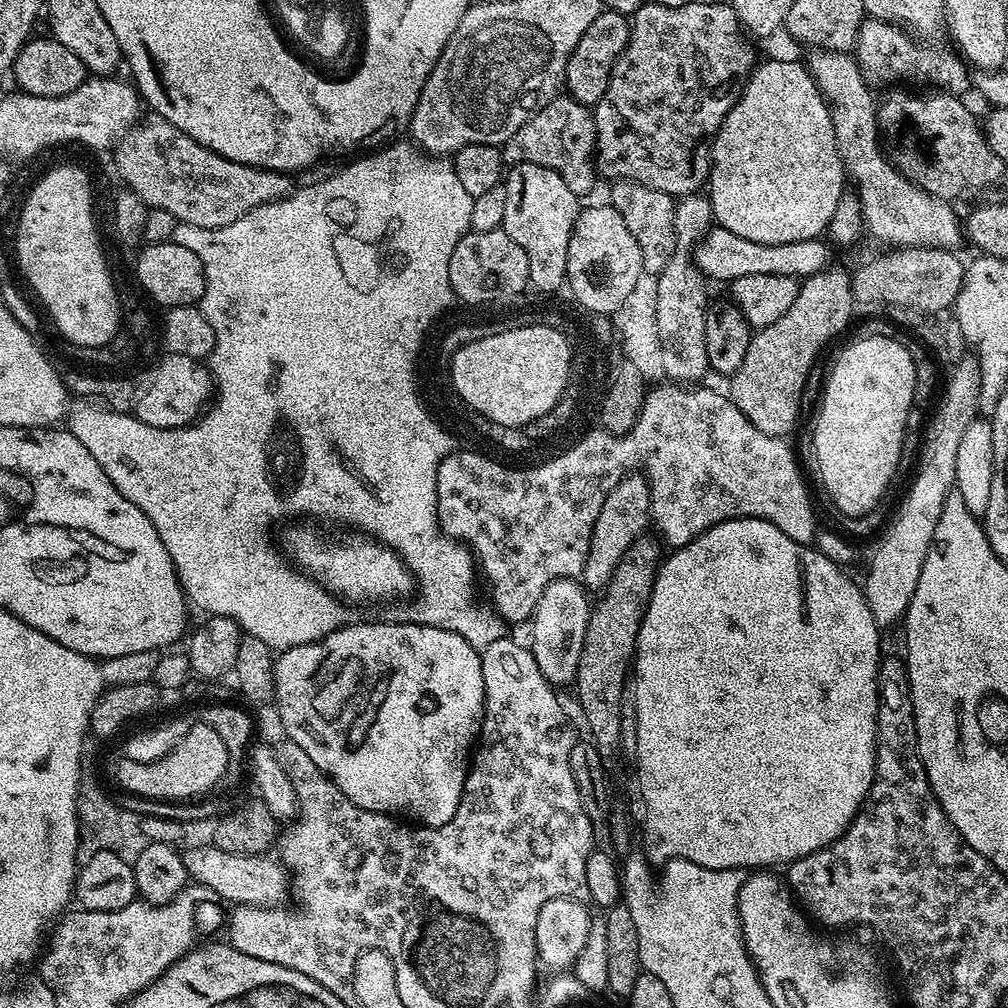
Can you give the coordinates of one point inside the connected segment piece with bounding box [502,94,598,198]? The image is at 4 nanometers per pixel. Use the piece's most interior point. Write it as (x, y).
(562, 136)

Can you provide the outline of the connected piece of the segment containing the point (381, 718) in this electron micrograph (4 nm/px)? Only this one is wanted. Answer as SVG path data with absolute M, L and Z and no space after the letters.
M349 622L337 628L329 636L315 640L309 644L299 644L293 648L285 648L275 657L272 672L276 676L274 705L280 715L280 724L284 727L283 735L294 741L306 754L310 754L314 766L322 770L358 806L366 810L399 814L405 821L415 822L425 828L446 826L450 818L454 818L454 810L458 810L458 802L462 798L464 777L466 775L466 757L473 751L480 734L480 725L484 715L484 683L482 682L482 662L480 652L466 638L454 634L450 630L442 630L425 624L355 624Z

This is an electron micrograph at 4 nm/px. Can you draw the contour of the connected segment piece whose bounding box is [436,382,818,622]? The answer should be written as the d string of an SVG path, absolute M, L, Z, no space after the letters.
M675 382L663 383L656 384L653 388L651 385L645 391L644 404L640 407L638 422L634 422L635 432L632 432L631 436L623 432L621 436L616 437L613 435L595 435L588 437L588 440L577 439L573 443L573 448L566 449L561 456L546 461L538 468L507 468L506 465L491 460L490 455L484 452L478 456L470 456L466 450L454 450L446 458L442 458L442 462L438 466L438 478L436 479L436 513L438 514L440 530L444 535L459 540L472 553L483 583L484 580L488 583L488 592L492 595L492 600L490 599L491 607L496 615L501 616L504 621L527 621L535 610L535 604L542 597L543 588L548 583L555 579L576 578L583 573L584 563L590 550L590 534L594 530L598 510L602 506L606 494L610 494L610 490L614 490L614 486L618 486L621 478L629 475L631 470L642 470L642 475L648 482L650 498L652 499L650 524L653 529L656 527L657 534L655 533L655 535L661 541L664 539L669 544L669 549L675 550L686 546L692 540L698 539L706 530L710 530L716 524L732 520L736 516L757 516L763 520L774 522L774 526L778 526L778 530L782 530L782 534L786 534L786 538L794 538L794 542L799 544L811 545L815 541L818 524L816 524L815 514L812 513L812 500L808 497L808 488L804 485L804 476L800 473L799 466L796 465L796 456L792 453L791 446L787 444L789 441L779 436L762 434L762 430L758 430L758 426L752 425L747 420L746 415L742 414L742 410L723 391L720 393L715 392L712 388L700 388L704 386L689 386Z

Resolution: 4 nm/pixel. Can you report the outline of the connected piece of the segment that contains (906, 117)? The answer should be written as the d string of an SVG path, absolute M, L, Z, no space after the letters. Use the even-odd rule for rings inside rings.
M908 90L912 92L888 92L877 103L876 106L876 130L880 137L880 147L884 150L884 155L888 157L889 162L897 168L907 180L914 182L922 190L926 190L931 196L935 196L937 200L946 200L949 202L957 202L963 196L972 196L975 192L980 192L983 188L988 188L991 184L996 184L1003 178L1006 172L1006 166L1002 162L1002 158L998 158L998 154L994 154L994 150L990 150L988 140L984 136L984 130L981 121L976 121L976 116L963 104L959 95L943 90L928 90L925 96L919 96L919 91Z

